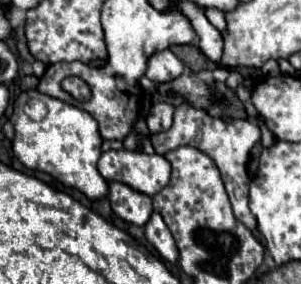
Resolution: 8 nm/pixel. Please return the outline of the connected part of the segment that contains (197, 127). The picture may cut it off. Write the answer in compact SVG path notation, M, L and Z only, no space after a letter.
M183 103L183 105L179 105L175 109L175 121L173 121L171 129L151 135L151 143L155 147L155 153L159 153L159 155L165 155L165 153L169 153L169 151L173 151L177 147L183 147L183 145L195 147L201 153L209 155L215 161L215 165L217 165L217 169L221 173L221 181L223 181L225 191L229 195L229 201L231 201L235 217L247 229L255 229L257 219L253 217L253 213L249 209L249 197L247 197L247 191L249 191L247 161L249 161L251 149L259 143L259 137L261 137L261 131L259 131L257 123L253 123L249 119L235 119L231 123L225 123L223 119L209 117L207 111L203 111L203 109L193 109L191 105Z

